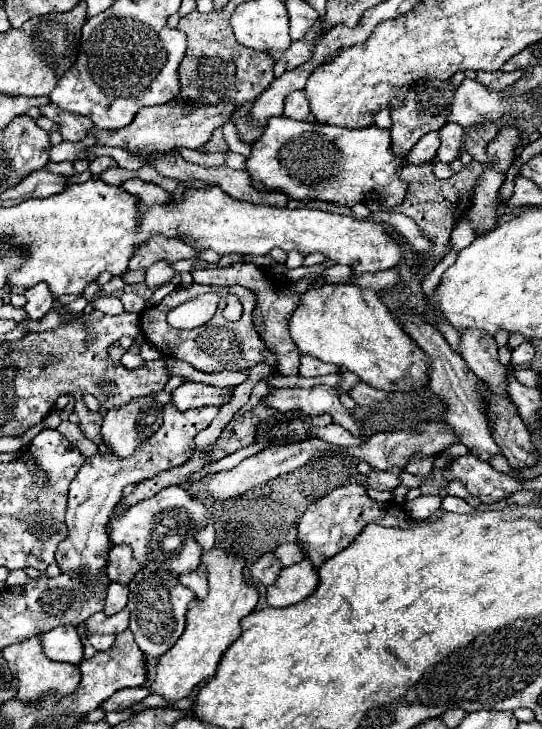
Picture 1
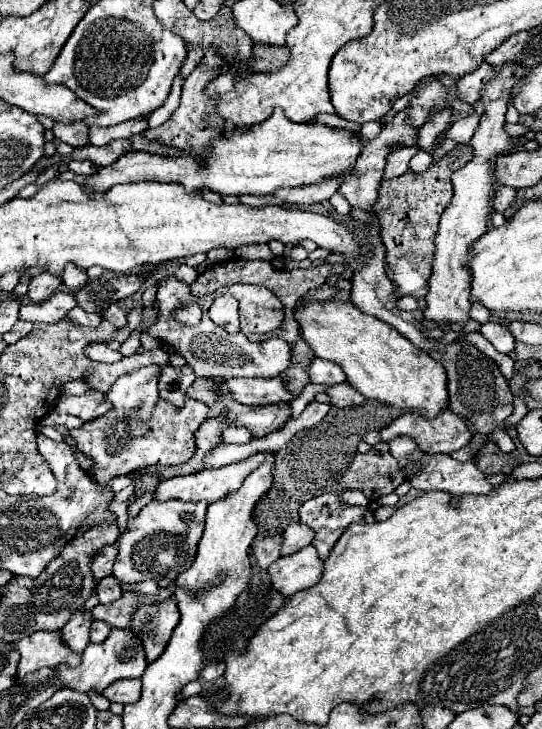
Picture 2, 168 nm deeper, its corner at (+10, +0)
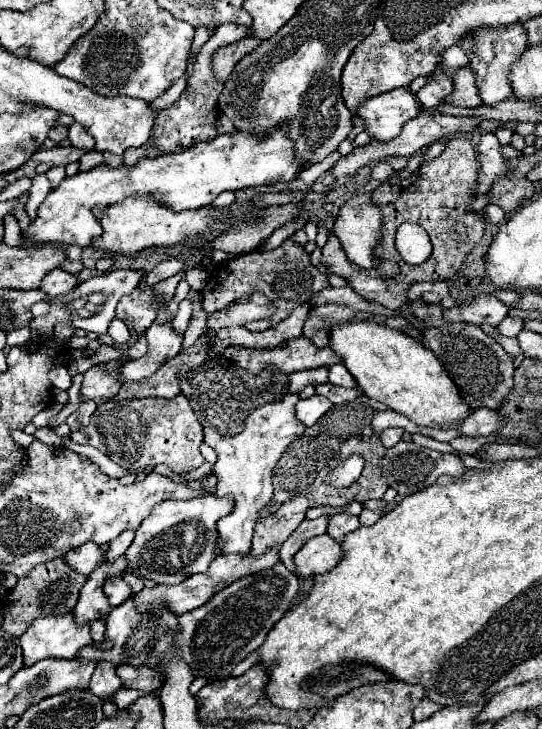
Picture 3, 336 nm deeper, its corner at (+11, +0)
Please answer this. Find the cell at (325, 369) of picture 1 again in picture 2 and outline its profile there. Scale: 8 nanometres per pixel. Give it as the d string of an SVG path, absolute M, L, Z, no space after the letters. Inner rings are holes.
M316 358L310 368L308 368L308 374L310 374L310 382L314 384L326 384L326 386L334 386L334 384L340 384L346 380L346 374L342 372L342 368L330 360L322 360L322 358Z

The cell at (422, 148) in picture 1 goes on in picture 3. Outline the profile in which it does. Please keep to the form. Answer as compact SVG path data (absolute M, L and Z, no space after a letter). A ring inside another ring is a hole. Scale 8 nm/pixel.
M377 162L375 168L373 168L373 172L371 172L371 178L377 180L377 182L383 182L383 180L387 180L393 172L395 172L395 170L393 170L387 162Z

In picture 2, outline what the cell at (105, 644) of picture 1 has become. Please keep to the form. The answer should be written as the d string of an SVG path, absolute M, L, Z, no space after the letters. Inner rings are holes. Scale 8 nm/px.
M94 620L92 628L90 628L90 642L102 642L106 640L106 636L110 634L110 624L102 622L102 620Z

